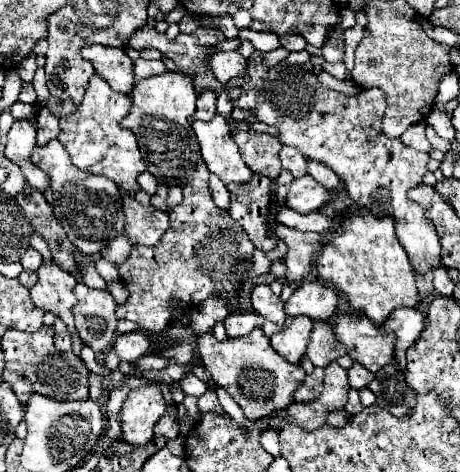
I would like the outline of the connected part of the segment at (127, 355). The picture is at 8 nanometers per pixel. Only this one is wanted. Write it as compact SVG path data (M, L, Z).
M140 330L130 332L130 334L122 334L114 342L114 350L120 356L120 360L126 360L130 364L134 364L142 356L146 356L150 352L150 346L152 346L150 336L140 332Z

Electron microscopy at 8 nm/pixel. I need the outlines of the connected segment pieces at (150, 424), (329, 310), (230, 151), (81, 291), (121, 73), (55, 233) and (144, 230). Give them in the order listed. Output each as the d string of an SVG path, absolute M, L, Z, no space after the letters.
M140 386L130 392L120 412L122 440L144 446L154 438L154 426L166 412L166 400L158 386Z
M304 282L284 304L288 316L308 316L312 320L330 320L336 310L338 296L330 286L318 282Z
M216 114L210 122L194 122L192 128L210 172L218 174L224 184L246 184L252 180L254 172L240 158L238 146L230 136L230 126L222 114Z
M78 282L74 288L78 304L72 308L80 340L96 354L112 346L116 338L116 300L108 290L92 290Z
M84 46L82 56L92 62L98 76L102 76L116 92L130 94L134 88L134 70L132 60L126 56L124 48L110 48L110 46Z
M26 186L24 192L16 196L16 200L22 206L22 212L26 214L26 218L30 220L30 224L48 242L48 246L52 250L52 258L56 260L56 264L62 270L74 274L76 272L76 262L72 260L74 244L68 240L62 224L56 222L52 206L46 202L44 194L38 192L38 190L34 190L32 186Z
M124 196L126 234L132 244L154 246L168 230L168 212L156 210L154 206L142 206L132 196Z

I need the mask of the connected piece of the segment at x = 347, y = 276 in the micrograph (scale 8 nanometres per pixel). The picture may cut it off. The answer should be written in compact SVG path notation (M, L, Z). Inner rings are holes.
M368 210L348 212L334 230L332 240L324 244L316 260L316 270L326 284L342 290L348 304L368 316L376 326L382 326L398 306L418 306L414 268L396 240L394 218L376 218Z

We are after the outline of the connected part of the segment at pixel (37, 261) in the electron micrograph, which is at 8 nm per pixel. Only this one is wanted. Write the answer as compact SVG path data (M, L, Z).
M28 248L20 258L20 264L24 266L24 270L38 270L38 266L42 264L42 256L34 248Z

